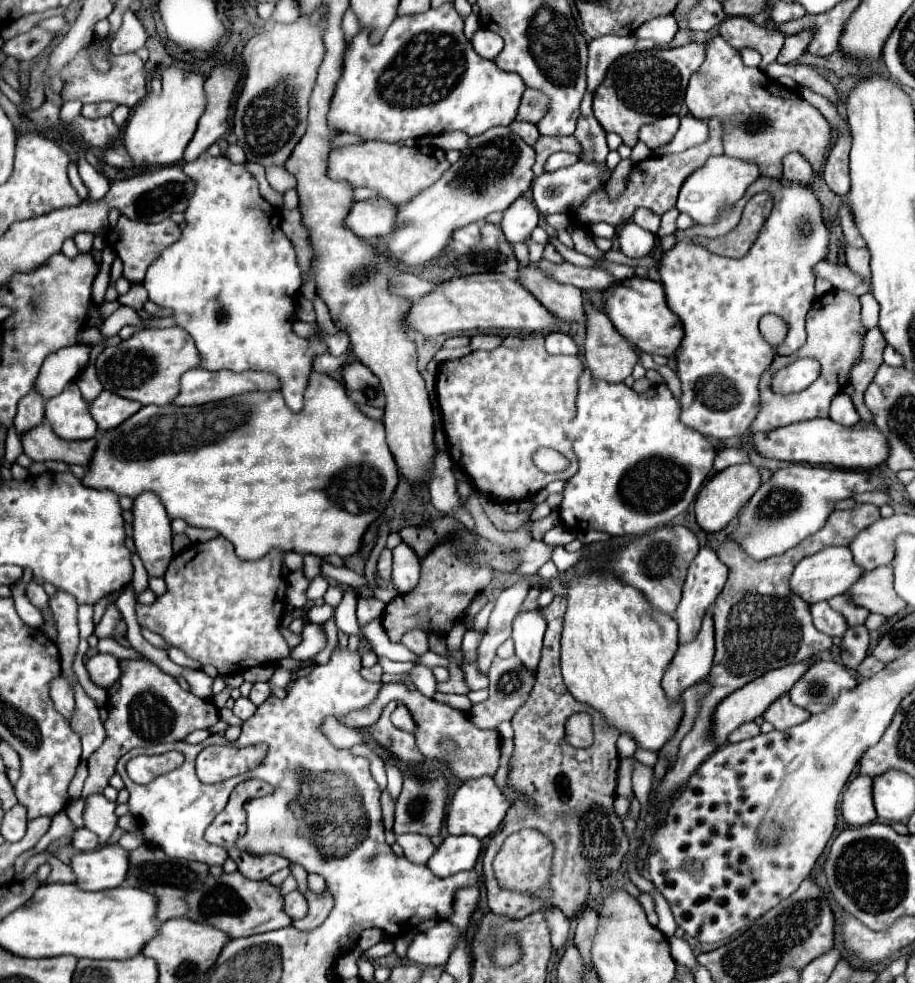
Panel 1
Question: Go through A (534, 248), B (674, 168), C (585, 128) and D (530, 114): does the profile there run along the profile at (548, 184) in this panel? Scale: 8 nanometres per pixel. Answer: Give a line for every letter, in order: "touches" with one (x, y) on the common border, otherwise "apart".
A: apart
B: touches (586, 198)
C: touches (591, 162)
D: apart

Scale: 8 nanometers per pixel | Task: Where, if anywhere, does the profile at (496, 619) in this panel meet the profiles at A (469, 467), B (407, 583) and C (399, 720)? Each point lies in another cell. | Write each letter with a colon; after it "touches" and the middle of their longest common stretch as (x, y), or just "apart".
A: apart
B: apart
C: apart

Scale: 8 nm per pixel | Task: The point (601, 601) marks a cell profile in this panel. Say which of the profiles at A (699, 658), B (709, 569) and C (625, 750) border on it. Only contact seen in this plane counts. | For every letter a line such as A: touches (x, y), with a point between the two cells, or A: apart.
A: touches (663, 676)
B: touches (677, 629)
C: touches (632, 737)

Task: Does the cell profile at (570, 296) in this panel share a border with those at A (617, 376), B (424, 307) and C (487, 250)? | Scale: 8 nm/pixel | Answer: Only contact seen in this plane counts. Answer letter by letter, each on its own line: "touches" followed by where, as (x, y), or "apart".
A: touches (584, 311)
B: touches (542, 303)
C: touches (517, 270)

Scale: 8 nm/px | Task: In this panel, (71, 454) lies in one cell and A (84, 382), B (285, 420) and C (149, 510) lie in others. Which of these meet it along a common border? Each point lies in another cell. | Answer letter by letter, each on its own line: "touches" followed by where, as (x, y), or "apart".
A: apart
B: touches (92, 451)
C: apart

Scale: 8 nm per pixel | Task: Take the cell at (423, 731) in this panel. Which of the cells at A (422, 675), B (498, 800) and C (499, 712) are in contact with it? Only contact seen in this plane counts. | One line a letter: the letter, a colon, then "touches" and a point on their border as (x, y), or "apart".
A: touches (421, 692)
B: touches (478, 777)
C: touches (478, 727)

